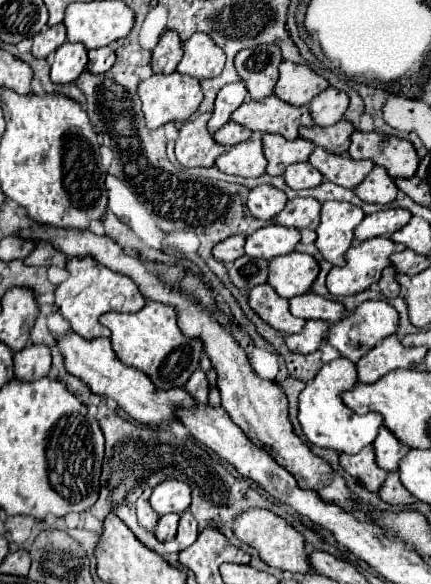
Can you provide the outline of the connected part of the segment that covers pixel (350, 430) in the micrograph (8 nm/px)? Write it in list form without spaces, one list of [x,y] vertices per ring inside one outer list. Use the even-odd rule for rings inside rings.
[[[336,358],[320,368],[320,372],[314,376],[310,384],[300,392],[300,410],[298,410],[298,420],[302,424],[302,432],[306,438],[324,448],[332,448],[336,452],[346,452],[346,454],[356,454],[364,446],[372,444],[380,426],[382,426],[382,416],[380,414],[364,414],[358,416],[346,404],[342,402],[342,392],[352,390],[358,384],[358,372],[356,364],[352,364],[348,358]]]

